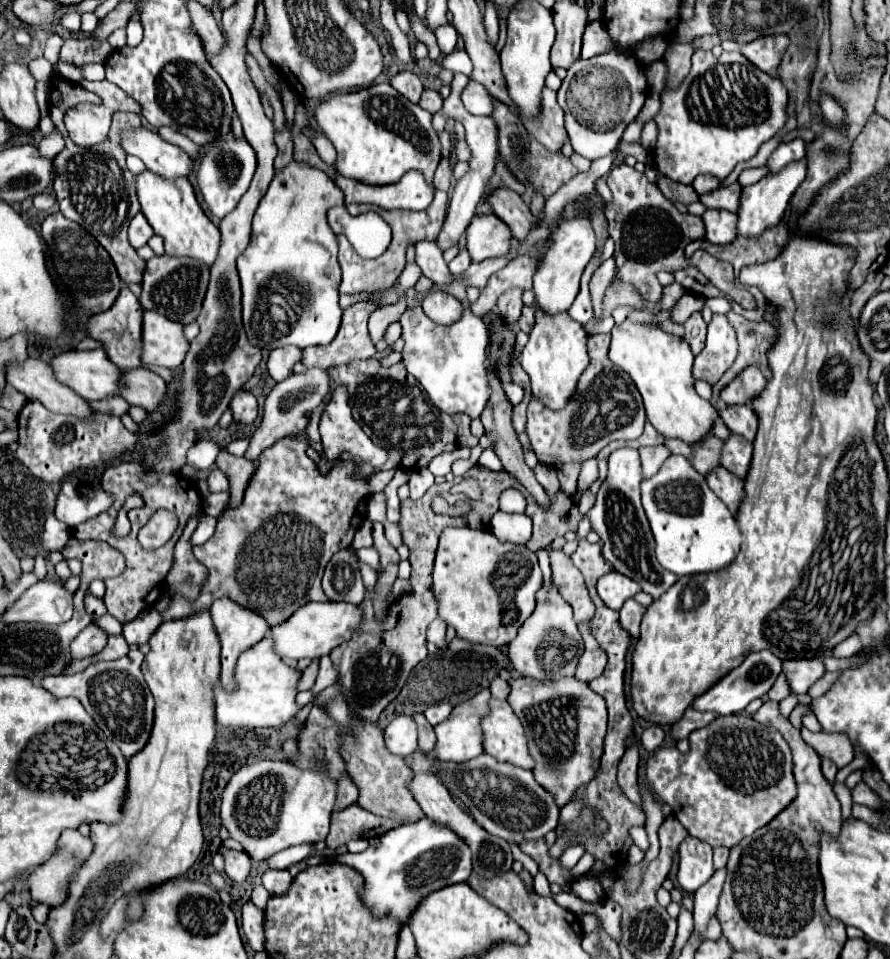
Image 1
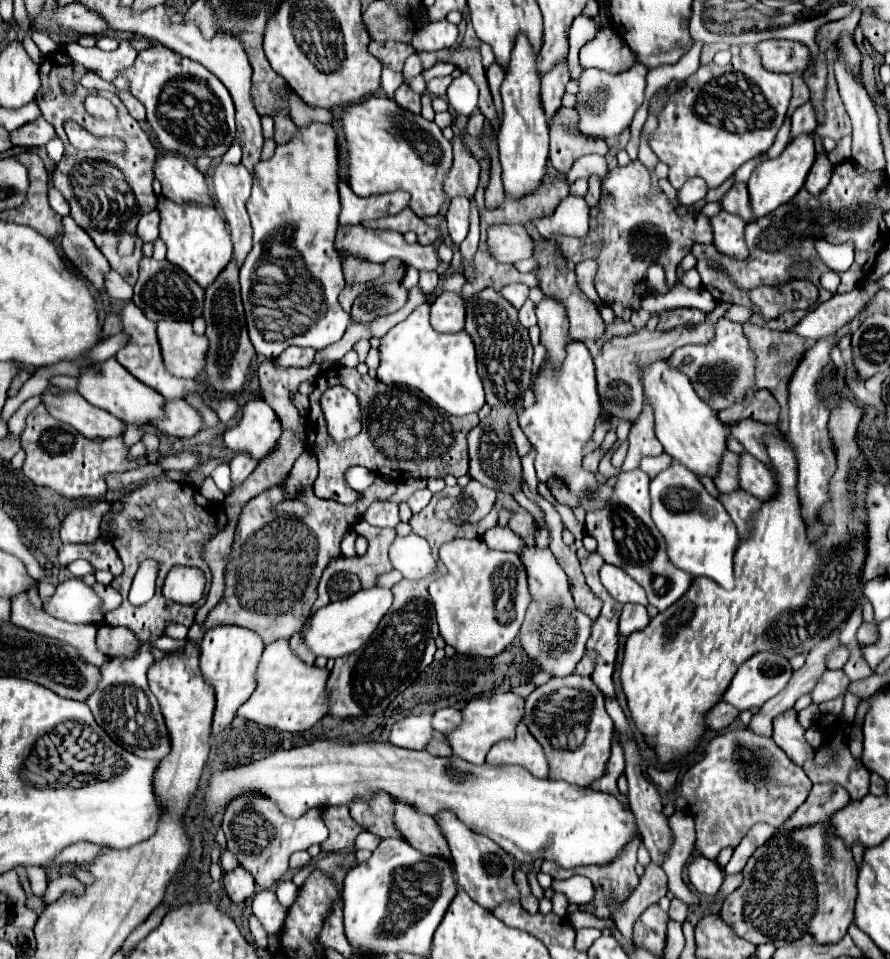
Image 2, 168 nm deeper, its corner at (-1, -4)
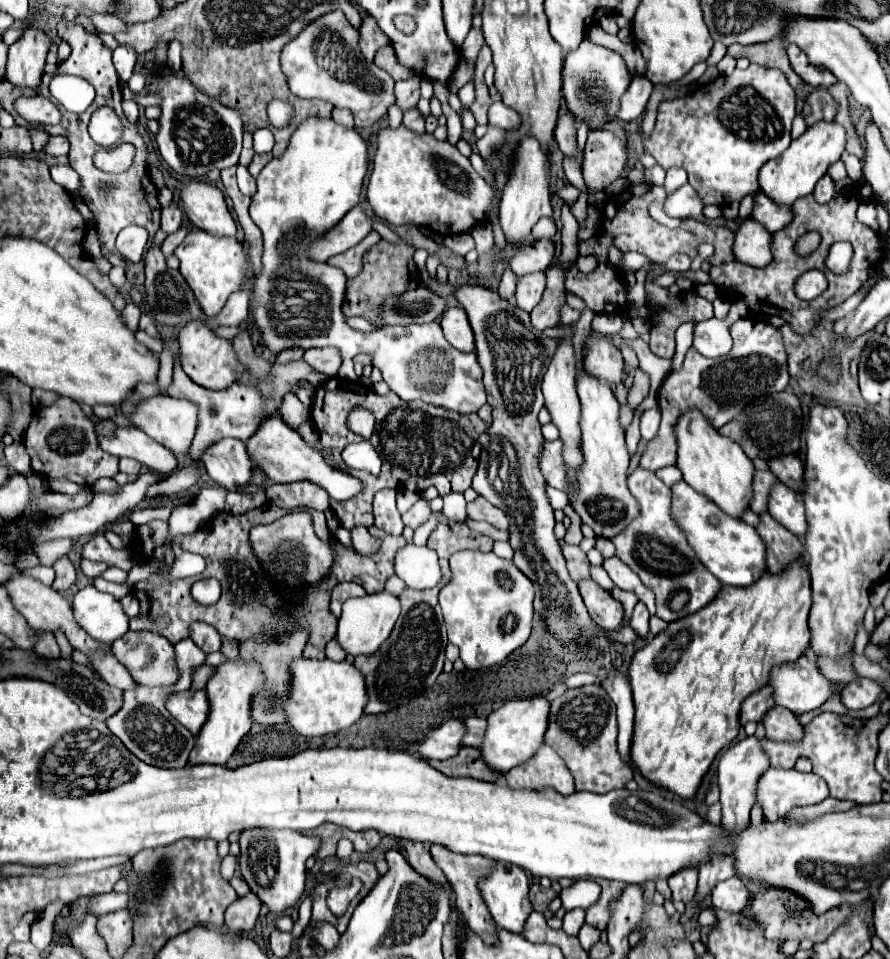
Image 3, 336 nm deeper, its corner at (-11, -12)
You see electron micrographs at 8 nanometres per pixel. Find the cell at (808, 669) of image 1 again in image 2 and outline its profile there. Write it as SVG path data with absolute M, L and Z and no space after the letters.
M825 670L815 688L809 692L813 704L821 704L825 700L833 700L839 694L845 694L849 686L849 678L841 670Z

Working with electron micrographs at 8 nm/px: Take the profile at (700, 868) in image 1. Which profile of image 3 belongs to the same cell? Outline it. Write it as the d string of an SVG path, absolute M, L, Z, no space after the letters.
M737 876L719 882L711 892L713 906L719 910L727 910L727 912L743 912L749 904L749 898L751 894L747 886Z

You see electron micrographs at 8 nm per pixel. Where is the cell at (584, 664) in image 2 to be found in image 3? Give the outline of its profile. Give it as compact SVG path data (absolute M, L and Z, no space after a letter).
M586 672L573 674L565 680L565 684L569 688L577 688L583 686L583 684L593 684L593 682L597 682L597 678L593 674Z

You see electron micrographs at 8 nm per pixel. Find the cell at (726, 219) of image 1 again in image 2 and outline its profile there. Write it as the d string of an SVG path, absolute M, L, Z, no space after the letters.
M721 210L717 216L711 218L711 226L715 236L713 244L717 250L721 250L725 256L733 256L739 260L747 256L747 248L743 240L743 230L745 230L743 218Z

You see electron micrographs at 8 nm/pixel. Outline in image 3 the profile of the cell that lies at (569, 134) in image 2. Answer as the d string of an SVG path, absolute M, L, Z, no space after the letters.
M589 132L583 162L583 178L587 188L603 192L617 178L621 178L629 160L627 154L627 142L613 132Z

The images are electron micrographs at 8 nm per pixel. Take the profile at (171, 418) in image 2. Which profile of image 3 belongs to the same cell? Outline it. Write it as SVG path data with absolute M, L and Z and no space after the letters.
M223 438L207 448L203 464L209 476L225 490L239 490L249 486L253 474L253 462L247 456L245 442L235 438Z

